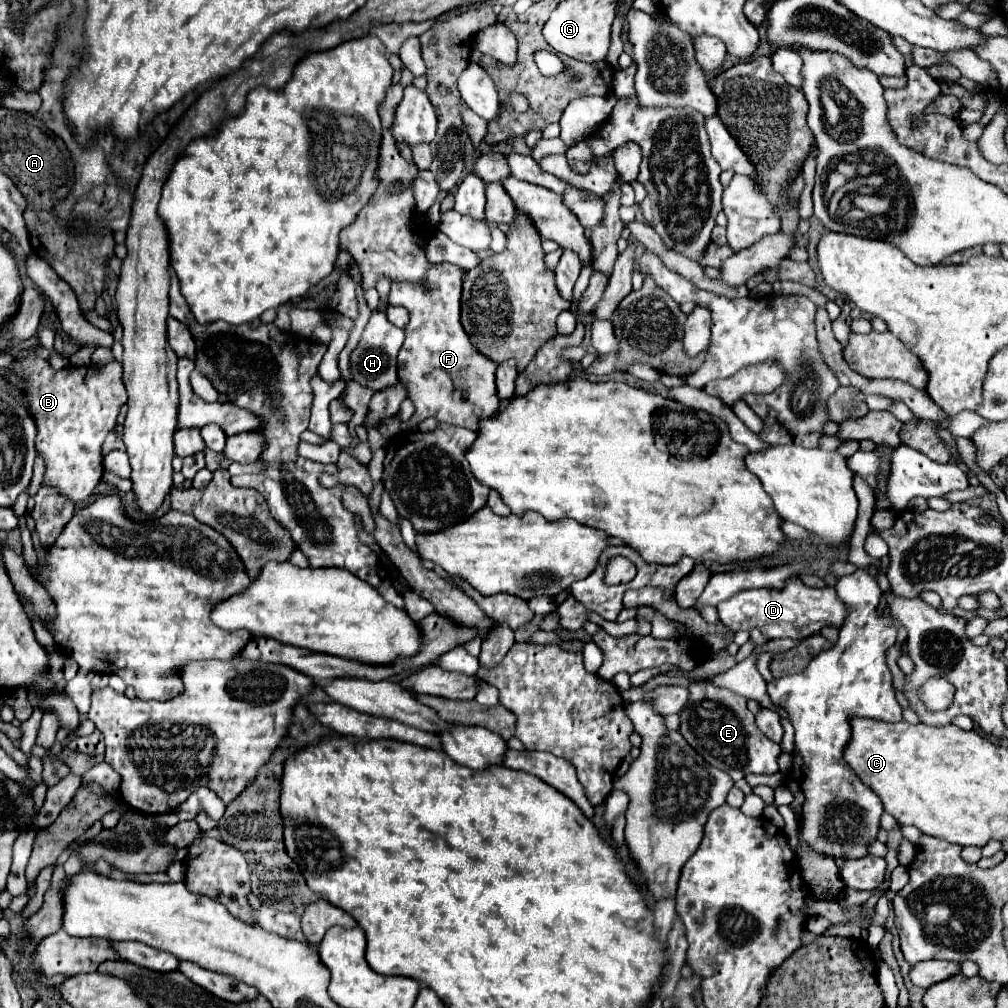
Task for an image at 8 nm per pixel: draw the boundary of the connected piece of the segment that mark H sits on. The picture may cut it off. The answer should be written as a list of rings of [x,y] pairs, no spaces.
[[[374,311],[358,347],[350,353],[350,373],[352,381],[360,383],[362,387],[368,387],[372,391],[382,391],[384,387],[392,387],[392,383],[398,383],[396,373],[396,357],[404,343],[404,329],[398,329],[386,319],[384,311]]]

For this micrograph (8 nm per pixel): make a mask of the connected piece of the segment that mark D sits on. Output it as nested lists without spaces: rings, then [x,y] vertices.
[[[788,577],[782,589],[746,589],[732,595],[732,599],[718,603],[718,617],[732,631],[750,631],[758,627],[766,639],[802,639],[806,635],[820,633],[822,627],[840,629],[848,617],[848,607],[840,601],[834,587],[812,589],[806,587],[798,577]]]

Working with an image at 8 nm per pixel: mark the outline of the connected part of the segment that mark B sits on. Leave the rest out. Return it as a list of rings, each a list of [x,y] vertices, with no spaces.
[[[28,355],[28,357],[16,357],[14,365],[8,369],[22,381],[20,395],[14,395],[14,399],[28,411],[28,415],[36,423],[36,455],[44,457],[44,479],[42,485],[50,485],[62,495],[66,495],[76,505],[88,499],[94,491],[94,487],[100,483],[102,475],[102,443],[106,435],[116,427],[116,417],[120,405],[126,403],[128,393],[122,383],[122,363],[112,359],[102,367],[88,365],[88,367],[64,367],[64,369],[52,369],[48,359],[42,359],[40,355]]]

